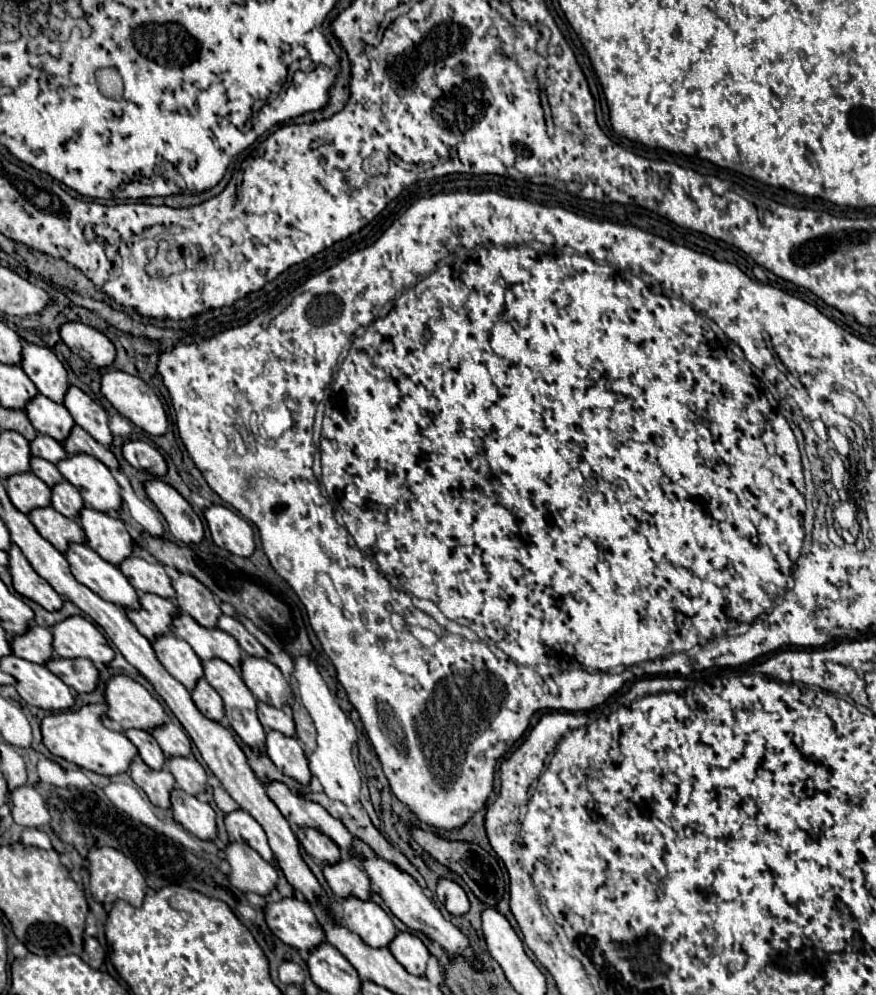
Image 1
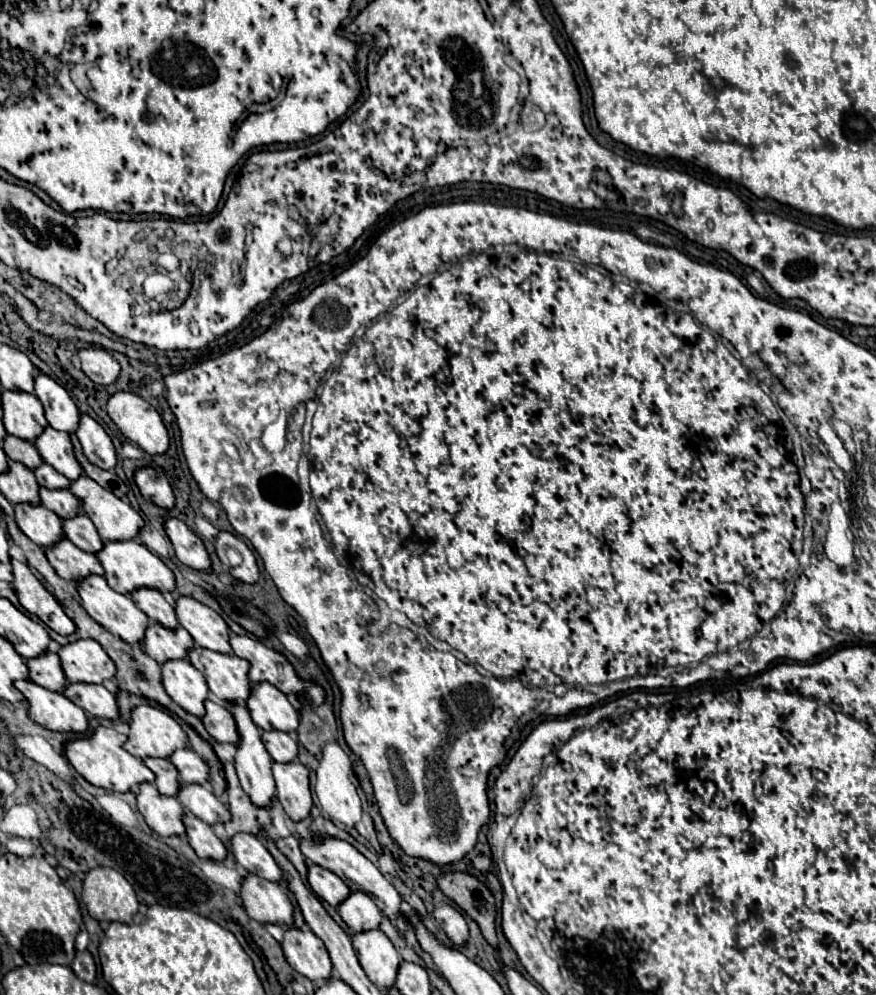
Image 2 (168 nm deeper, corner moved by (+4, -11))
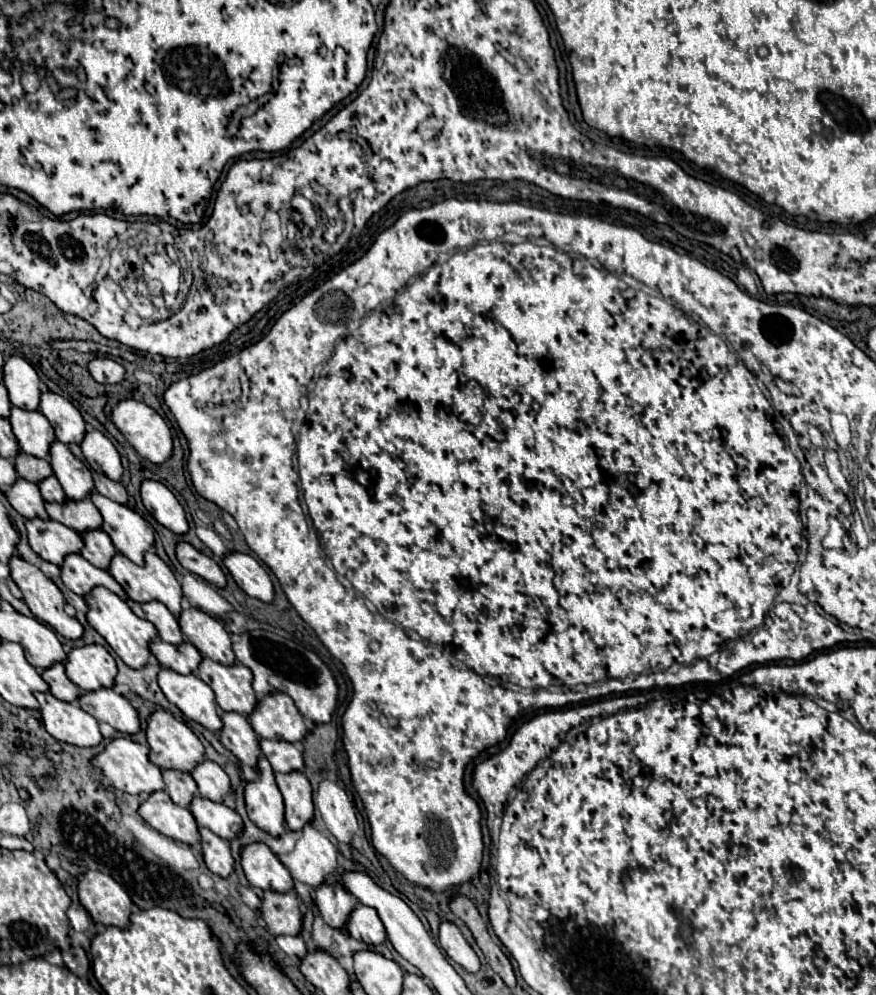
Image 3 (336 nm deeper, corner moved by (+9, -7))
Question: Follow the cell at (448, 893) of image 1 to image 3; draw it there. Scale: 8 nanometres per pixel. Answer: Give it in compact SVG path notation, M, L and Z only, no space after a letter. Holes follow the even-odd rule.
M444 921L440 925L440 937L438 939L440 939L444 953L448 957L452 957L456 963L460 963L466 971L474 973L480 969L480 961L478 961L476 953L472 951L472 947L466 943L460 929L452 921Z

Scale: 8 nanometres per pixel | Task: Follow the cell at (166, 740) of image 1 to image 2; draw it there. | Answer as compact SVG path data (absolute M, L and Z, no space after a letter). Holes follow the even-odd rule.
M191 749L175 751L175 755L171 755L171 763L179 769L183 783L203 785L209 781L209 765Z

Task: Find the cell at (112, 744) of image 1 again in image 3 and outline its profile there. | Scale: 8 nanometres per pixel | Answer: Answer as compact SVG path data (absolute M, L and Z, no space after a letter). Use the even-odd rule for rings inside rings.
M130 737L112 739L102 753L92 757L92 765L102 771L102 775L110 781L114 789L120 789L126 793L152 793L152 791L164 789L162 771L148 761L148 747L132 741Z

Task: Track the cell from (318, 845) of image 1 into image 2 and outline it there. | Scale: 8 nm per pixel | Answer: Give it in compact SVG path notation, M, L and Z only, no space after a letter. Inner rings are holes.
M319 865L309 867L309 883L311 883L315 895L317 895L321 901L325 901L325 903L329 903L331 907L335 907L335 909L337 909L337 907L349 897L349 893L351 893L351 889L349 889L335 873L331 873L331 871L327 871L327 869L319 867Z

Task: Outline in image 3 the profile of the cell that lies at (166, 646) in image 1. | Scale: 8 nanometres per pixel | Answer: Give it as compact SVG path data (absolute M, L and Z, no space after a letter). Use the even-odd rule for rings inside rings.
M162 667L158 673L158 685L162 687L166 699L176 705L188 719L198 721L210 731L222 729L222 721L216 713L214 691L194 673L182 675Z

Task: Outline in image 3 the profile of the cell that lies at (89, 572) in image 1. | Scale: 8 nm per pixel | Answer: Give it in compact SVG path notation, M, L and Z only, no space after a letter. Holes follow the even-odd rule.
M94 587L86 597L86 603L88 603L88 623L108 641L108 645L116 651L116 655L128 665L128 667L134 667L134 669L140 669L144 667L150 659L152 659L152 653L148 649L148 643L154 641L158 637L158 631L156 627L146 621L146 619L140 619L132 609L130 605L120 599L118 595L114 595L110 589L106 587Z

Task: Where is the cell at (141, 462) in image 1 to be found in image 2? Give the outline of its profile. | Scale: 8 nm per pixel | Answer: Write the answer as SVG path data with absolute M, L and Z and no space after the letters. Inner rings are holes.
M143 467L135 471L135 483L143 495L143 499L155 503L161 509L171 511L175 507L175 495L171 491L169 481L165 479L163 473L151 469L151 467Z

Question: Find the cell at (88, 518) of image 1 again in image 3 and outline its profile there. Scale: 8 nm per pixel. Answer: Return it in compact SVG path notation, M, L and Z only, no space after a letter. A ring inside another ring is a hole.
M146 551L144 555L144 565L134 565L130 559L126 559L122 553L116 553L110 561L110 567L108 567L110 575L122 585L122 589L126 591L128 599L130 601L160 601L164 603L174 615L180 613L180 601L182 601L182 587L180 583L176 581L174 573L170 571L170 567L154 553L154 551Z

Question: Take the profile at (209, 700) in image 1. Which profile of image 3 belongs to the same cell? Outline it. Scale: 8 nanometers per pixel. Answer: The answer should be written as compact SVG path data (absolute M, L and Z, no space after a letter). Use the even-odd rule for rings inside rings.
M218 711L218 715L224 725L222 731L218 733L218 741L228 751L232 751L240 763L254 767L260 755L260 745L254 729L248 723L248 717L240 713L226 713L226 711Z

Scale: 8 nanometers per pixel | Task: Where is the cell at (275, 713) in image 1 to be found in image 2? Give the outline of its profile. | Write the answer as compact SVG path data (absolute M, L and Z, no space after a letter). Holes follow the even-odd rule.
M265 731L263 743L277 763L291 763L297 759L297 741L283 731Z

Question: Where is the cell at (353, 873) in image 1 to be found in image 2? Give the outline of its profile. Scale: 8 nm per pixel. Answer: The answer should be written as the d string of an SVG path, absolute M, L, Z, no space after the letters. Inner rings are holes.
M353 891L337 911L347 927L351 927L355 933L377 929L381 923L381 911L373 903L373 899L361 891Z

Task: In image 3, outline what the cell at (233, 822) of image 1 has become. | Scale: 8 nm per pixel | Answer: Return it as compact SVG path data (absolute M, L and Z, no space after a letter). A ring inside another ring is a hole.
M264 843L244 845L240 849L240 861L244 875L252 887L274 891L292 889L292 877L288 869Z

